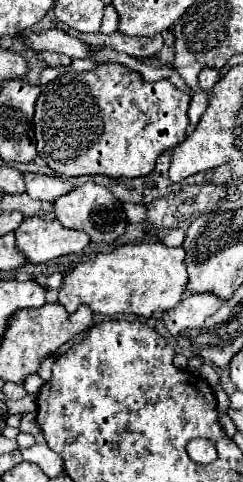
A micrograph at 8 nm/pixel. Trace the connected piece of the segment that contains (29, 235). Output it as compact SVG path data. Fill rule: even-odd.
M26 217L16 231L16 245L30 263L46 263L62 255L80 253L90 243L90 237L82 231L68 229L60 221L44 221Z

